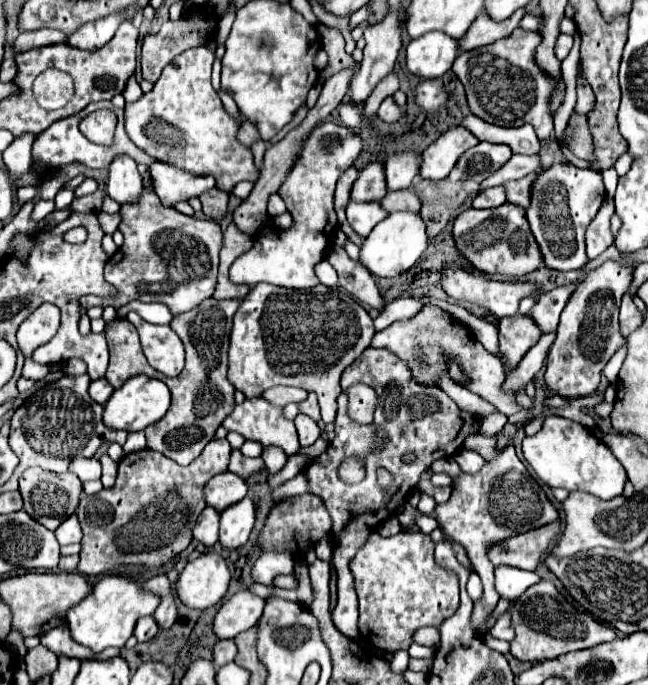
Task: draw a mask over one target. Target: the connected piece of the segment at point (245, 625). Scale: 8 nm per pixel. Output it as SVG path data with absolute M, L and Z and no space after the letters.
M240 591L218 609L212 631L218 639L234 639L238 633L248 631L258 623L262 609L264 599L252 595L250 591Z

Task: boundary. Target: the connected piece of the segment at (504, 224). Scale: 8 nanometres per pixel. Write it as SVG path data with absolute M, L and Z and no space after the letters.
M504 203L496 209L470 207L456 217L452 235L462 255L482 273L502 277L524 277L544 267L542 255L526 221L526 211L518 205Z

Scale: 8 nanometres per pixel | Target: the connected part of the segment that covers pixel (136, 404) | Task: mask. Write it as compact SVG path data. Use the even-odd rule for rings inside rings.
M136 375L130 377L120 389L116 389L110 397L110 401L104 405L104 413L102 413L102 421L108 429L116 429L116 431L142 431L148 425L160 421L164 417L164 413L170 407L170 391L168 387L158 381L158 379L150 379L146 375Z

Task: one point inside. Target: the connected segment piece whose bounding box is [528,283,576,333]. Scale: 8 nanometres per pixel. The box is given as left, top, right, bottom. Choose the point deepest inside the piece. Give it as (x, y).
(546, 312)

